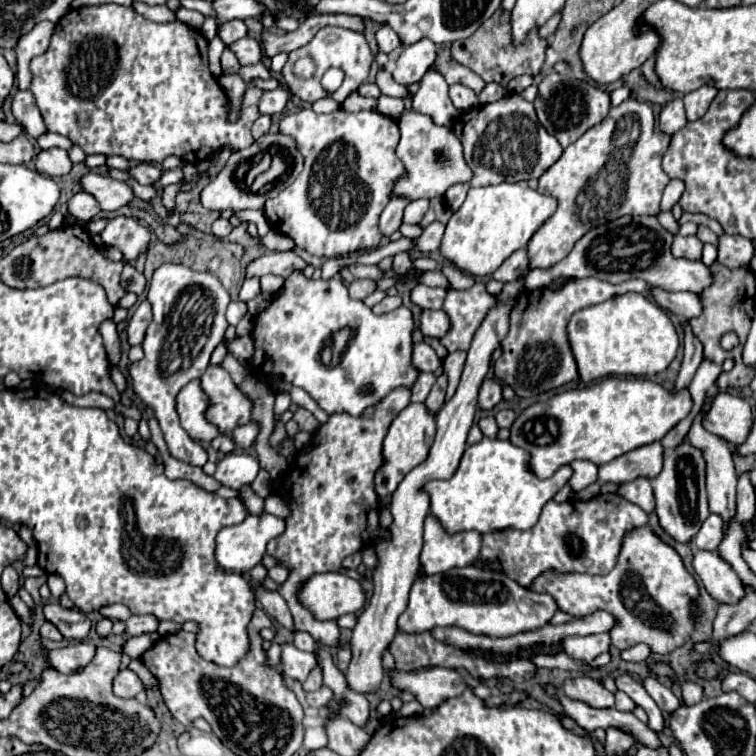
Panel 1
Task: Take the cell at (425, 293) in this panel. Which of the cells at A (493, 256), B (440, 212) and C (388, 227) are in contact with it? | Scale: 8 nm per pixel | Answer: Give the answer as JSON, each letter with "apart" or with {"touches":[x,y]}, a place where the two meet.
{"A":"apart","B":"apart","C":"apart"}

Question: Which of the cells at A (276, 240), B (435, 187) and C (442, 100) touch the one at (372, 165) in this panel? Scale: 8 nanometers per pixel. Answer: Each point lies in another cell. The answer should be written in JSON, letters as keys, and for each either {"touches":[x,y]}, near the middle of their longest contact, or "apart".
{"A":{"touches":[287,235]},"B":{"touches":[399,159]},"C":"apart"}

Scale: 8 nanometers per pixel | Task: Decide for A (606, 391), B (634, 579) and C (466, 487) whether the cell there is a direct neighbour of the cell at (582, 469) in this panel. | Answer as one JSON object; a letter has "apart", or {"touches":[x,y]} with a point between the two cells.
{"A":{"touches":[585,460]},"B":"apart","C":{"touches":[571,473]}}

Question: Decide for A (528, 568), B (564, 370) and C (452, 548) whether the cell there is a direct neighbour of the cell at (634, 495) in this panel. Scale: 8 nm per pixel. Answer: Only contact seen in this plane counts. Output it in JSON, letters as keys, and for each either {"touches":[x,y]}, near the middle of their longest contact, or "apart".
{"A":{"touches":[632,502]},"B":"apart","C":"apart"}

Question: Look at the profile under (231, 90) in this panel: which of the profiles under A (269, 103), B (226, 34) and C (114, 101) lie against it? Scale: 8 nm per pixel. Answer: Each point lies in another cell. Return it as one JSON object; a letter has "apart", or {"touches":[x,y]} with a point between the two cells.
{"A":"apart","B":"apart","C":{"touches":[229,101]}}

